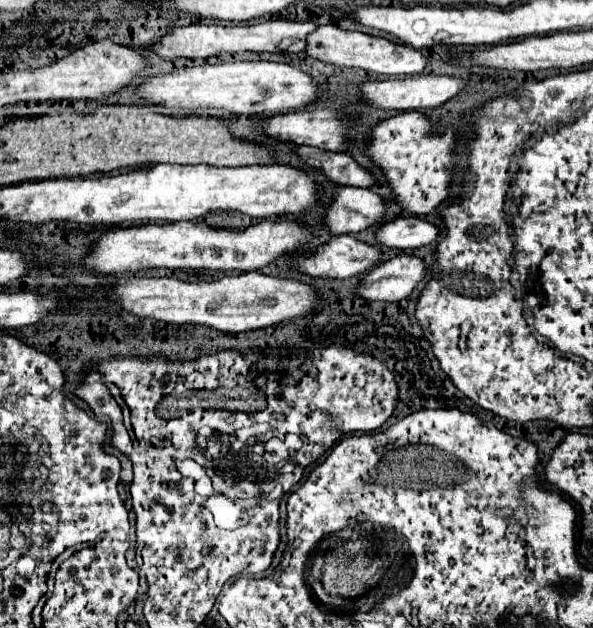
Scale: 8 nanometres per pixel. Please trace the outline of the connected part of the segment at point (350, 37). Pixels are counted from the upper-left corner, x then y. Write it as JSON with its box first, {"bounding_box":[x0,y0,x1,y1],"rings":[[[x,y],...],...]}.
{"bounding_box":[305,24,427,76],"rings":[[[335,24],[319,26],[317,30],[313,30],[307,36],[305,54],[339,68],[361,68],[373,74],[383,74],[383,76],[413,76],[413,74],[421,74],[427,66],[427,58],[411,46],[393,44],[387,38],[369,36],[363,32],[347,32],[337,28]]]}

